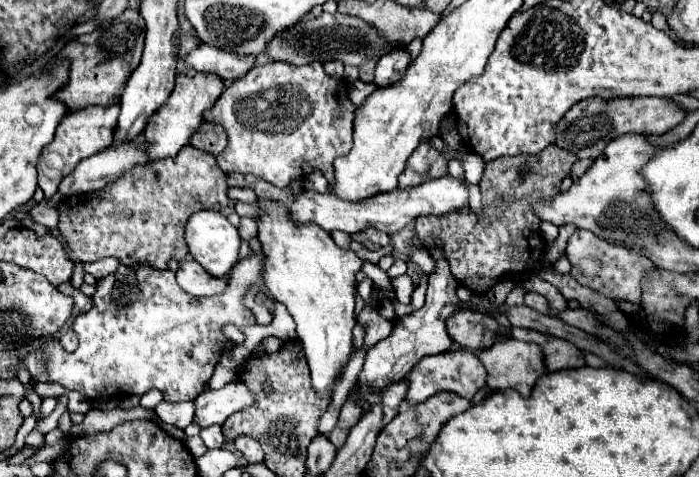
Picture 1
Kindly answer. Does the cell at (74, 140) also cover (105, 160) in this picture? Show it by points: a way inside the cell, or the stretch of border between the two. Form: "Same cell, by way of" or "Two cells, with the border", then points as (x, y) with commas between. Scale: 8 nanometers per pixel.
Two cells, with the border (58, 192), (60, 181), (63, 181), (64, 177), (67, 177), (81, 160), (113, 146)

